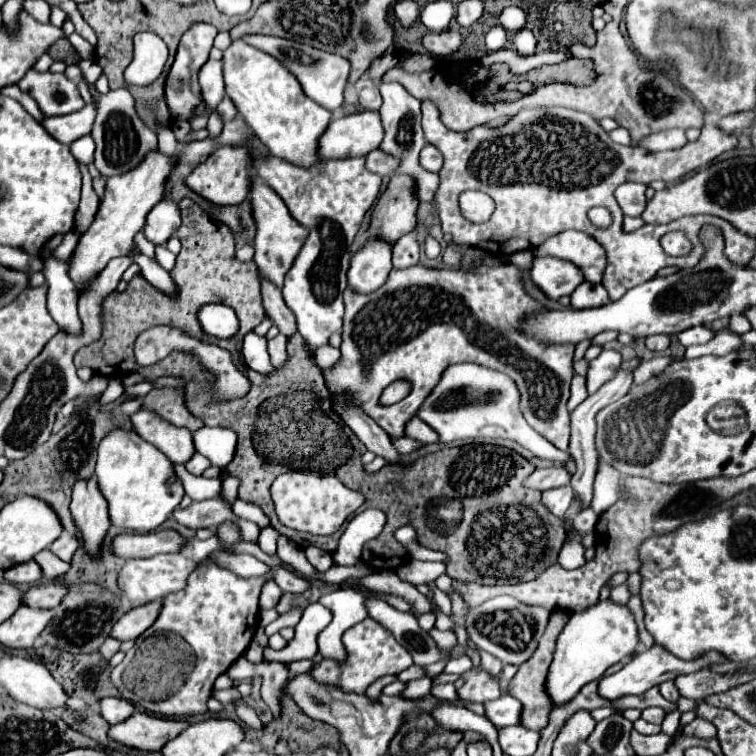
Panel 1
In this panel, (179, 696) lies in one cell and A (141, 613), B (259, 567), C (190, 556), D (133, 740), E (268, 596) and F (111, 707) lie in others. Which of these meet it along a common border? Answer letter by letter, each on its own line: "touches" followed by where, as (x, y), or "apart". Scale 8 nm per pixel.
A: touches (153, 621)
B: touches (232, 571)
C: touches (186, 581)
D: touches (156, 715)
E: touches (260, 594)
F: touches (127, 700)

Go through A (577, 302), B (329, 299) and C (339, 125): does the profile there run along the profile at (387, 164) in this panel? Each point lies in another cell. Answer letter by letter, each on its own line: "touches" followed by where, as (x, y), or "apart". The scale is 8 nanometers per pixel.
A: apart
B: touches (368, 170)
C: touches (371, 150)

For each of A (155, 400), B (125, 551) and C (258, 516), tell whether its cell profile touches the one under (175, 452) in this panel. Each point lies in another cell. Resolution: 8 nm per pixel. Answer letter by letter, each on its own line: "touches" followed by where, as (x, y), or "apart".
A: touches (167, 420)
B: apart
C: apart

